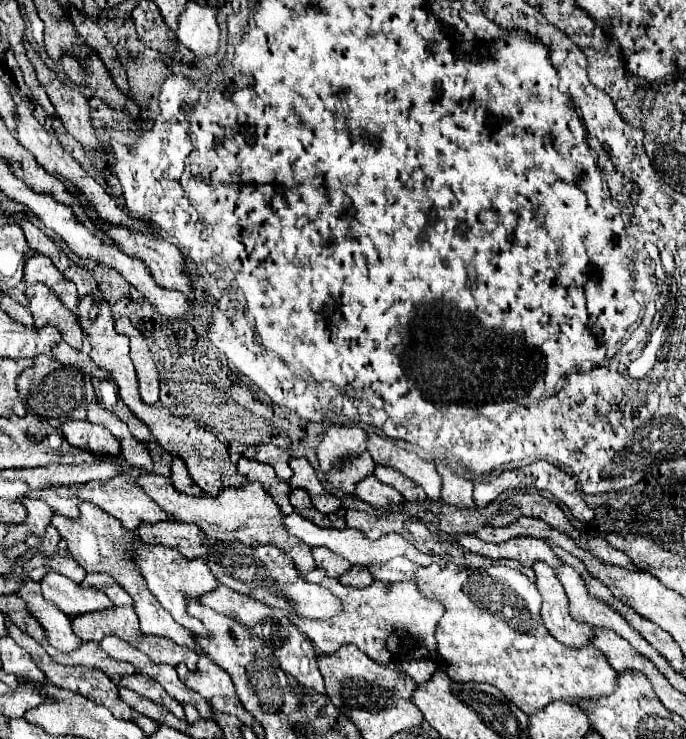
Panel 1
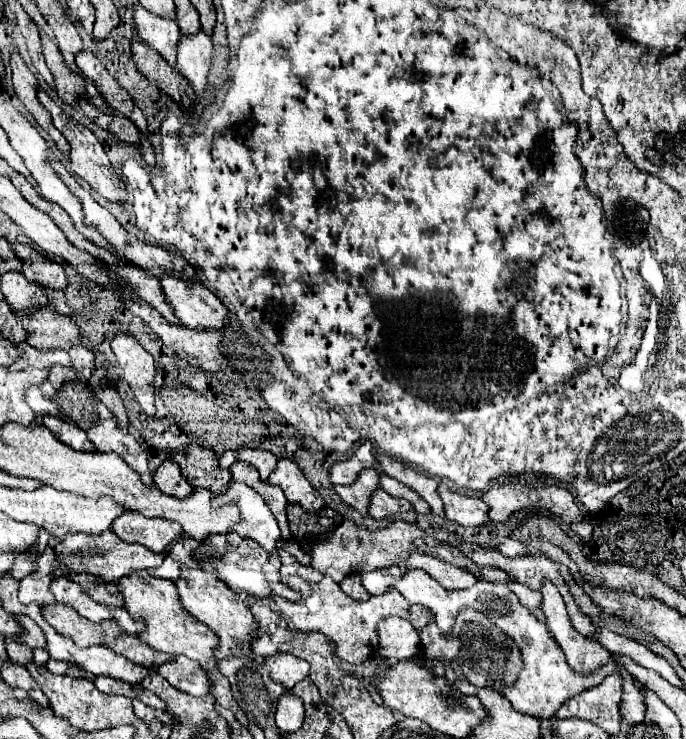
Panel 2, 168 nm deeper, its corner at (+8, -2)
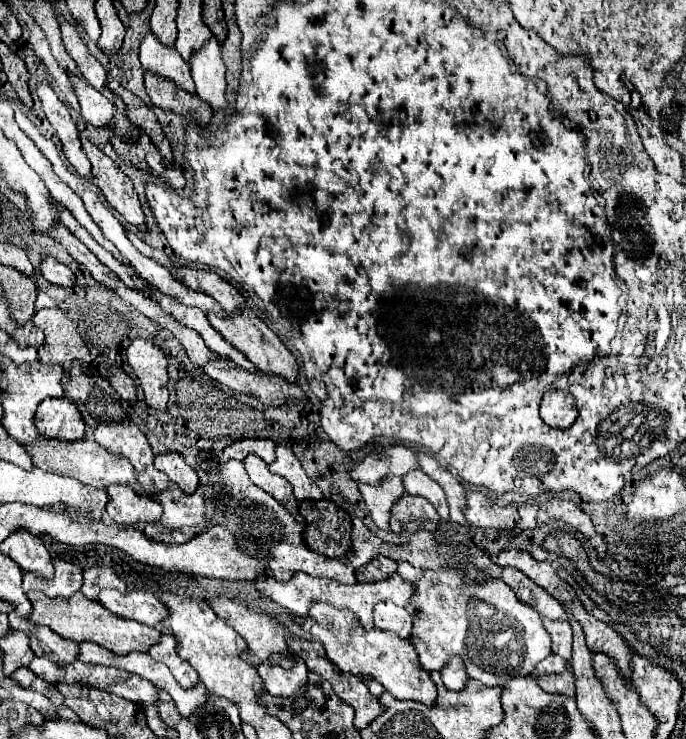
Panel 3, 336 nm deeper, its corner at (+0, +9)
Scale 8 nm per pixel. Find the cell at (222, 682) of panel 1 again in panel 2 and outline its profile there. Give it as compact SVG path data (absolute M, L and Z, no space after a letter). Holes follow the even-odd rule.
M174 656L166 664L158 666L156 672L164 676L174 688L186 694L192 694L192 696L210 694L212 682L208 680L208 674L204 672L204 668L196 664L196 660L190 660L186 656Z

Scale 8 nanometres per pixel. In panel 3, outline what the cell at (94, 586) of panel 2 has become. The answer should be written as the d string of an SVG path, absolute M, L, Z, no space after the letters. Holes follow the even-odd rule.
M94 565L84 569L84 581L82 581L82 593L90 597L92 601L98 601L100 589L120 589L126 591L126 583L108 567Z

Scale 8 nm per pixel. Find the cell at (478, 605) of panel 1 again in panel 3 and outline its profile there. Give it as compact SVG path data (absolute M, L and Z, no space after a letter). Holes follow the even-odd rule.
M550 655L550 657L546 657L544 661L540 661L540 663L536 665L532 677L536 679L536 677L548 675L548 673L562 673L562 671L566 671L566 669L570 669L570 665L568 665L564 659L560 659L558 655Z

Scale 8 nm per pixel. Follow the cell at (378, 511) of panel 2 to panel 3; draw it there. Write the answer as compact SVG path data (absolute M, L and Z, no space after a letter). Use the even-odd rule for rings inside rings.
M404 495L392 509L390 527L394 533L402 533L410 521L424 521L424 519L432 521L436 525L440 523L436 509L426 499Z

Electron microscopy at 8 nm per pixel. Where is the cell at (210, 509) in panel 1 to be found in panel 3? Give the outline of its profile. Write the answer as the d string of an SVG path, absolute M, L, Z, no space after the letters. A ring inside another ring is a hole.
M40 437L34 443L26 445L26 451L32 455L34 465L44 469L44 471L52 471L58 475L66 475L66 477L74 477L86 485L104 489L108 485L130 485L132 489L136 489L140 495L150 495L146 493L140 483L134 477L134 469L126 459L120 459L108 451L104 451L104 447L100 447L96 441L88 441L88 439L80 439L80 441L58 441L58 439L46 439Z

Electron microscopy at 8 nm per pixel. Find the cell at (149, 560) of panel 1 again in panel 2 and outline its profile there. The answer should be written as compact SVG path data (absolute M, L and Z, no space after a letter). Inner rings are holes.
M180 568L180 580L174 580L174 582L176 582L176 590L178 590L182 608L190 616L194 616L202 624L206 624L218 636L218 646L214 648L214 656L218 660L226 658L232 652L240 654L240 642L252 642L254 630L256 630L254 616L244 606L240 596L236 592L232 592L228 586L224 586L222 580L216 580L216 576L196 570L196 568Z

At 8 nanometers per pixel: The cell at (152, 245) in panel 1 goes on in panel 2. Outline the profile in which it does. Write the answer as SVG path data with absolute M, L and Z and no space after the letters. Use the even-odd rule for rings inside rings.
M174 274L160 276L160 282L164 298L186 326L202 330L222 328L228 322L228 310L208 288L202 286L202 282L184 280Z

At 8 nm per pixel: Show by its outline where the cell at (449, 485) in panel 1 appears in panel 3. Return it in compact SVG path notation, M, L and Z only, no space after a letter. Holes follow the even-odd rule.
M468 491L464 515L470 525L482 529L514 529L518 521L516 507L500 507L478 491Z

